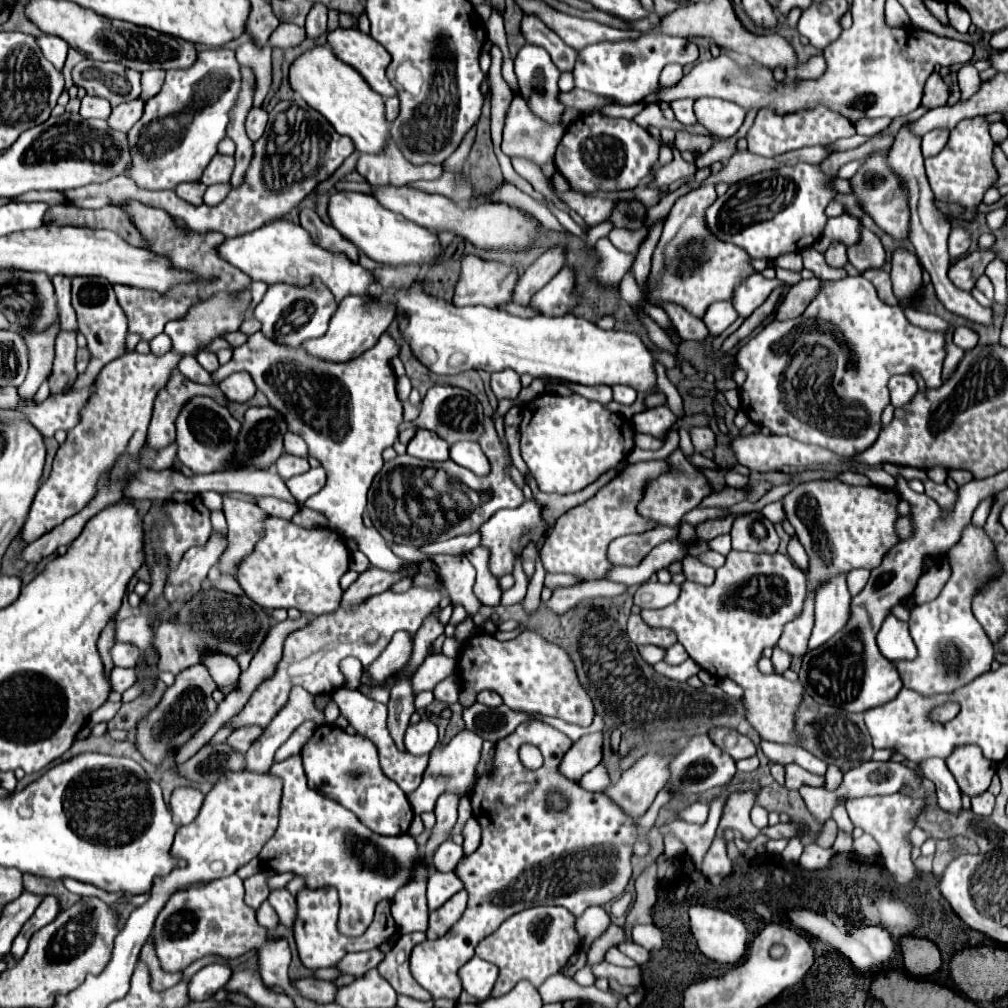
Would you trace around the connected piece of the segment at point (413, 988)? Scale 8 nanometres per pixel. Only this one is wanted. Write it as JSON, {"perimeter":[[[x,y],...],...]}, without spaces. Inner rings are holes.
{"perimeter":[[[409,933],[401,935],[401,939],[393,945],[393,949],[385,955],[385,959],[379,963],[379,973],[393,985],[393,989],[399,995],[407,995],[413,999],[431,1001],[431,995],[411,977],[407,967],[407,957],[411,955],[411,949],[425,939],[425,933]]]}

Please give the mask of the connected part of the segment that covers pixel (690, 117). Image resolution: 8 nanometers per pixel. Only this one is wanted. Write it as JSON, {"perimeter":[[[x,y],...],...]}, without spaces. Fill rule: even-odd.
{"perimeter":[[[681,99],[681,101],[673,101],[673,103],[671,103],[671,109],[673,109],[677,121],[681,121],[681,123],[685,123],[685,125],[697,123],[691,105],[693,105],[693,99]]]}

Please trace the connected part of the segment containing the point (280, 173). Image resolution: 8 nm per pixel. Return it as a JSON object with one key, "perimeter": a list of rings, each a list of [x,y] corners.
{"perimeter":[[[293,97],[289,101],[279,101],[275,105],[275,109],[269,113],[269,123],[265,129],[265,135],[261,135],[261,139],[255,141],[257,145],[253,145],[253,159],[249,163],[249,171],[245,175],[245,183],[241,183],[241,187],[233,187],[229,191],[229,195],[225,197],[223,203],[209,207],[209,205],[191,205],[183,199],[179,199],[175,195],[175,191],[143,191],[139,187],[135,187],[135,183],[131,179],[127,179],[125,175],[117,175],[113,179],[107,179],[105,183],[89,183],[89,187],[77,187],[73,191],[63,191],[63,197],[69,205],[77,205],[77,207],[89,207],[89,209],[99,209],[105,207],[109,201],[125,201],[125,199],[139,199],[145,205],[151,207],[159,207],[165,209],[167,213],[171,213],[177,219],[183,219],[189,227],[193,227],[195,231],[221,231],[225,237],[237,237],[237,235],[245,235],[251,233],[253,229],[263,227],[269,221],[275,221],[283,215],[287,215],[291,209],[295,209],[321,181],[329,179],[339,165],[353,153],[353,141],[347,135],[339,135],[331,123],[317,113],[315,109],[311,109],[301,97]]]}

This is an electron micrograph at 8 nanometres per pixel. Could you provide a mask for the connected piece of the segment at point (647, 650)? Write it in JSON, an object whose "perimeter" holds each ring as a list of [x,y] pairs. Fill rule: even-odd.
{"perimeter":[[[639,645],[639,655],[649,663],[649,665],[655,665],[657,661],[661,661],[665,657],[665,649],[661,647],[655,647],[655,645]]]}

